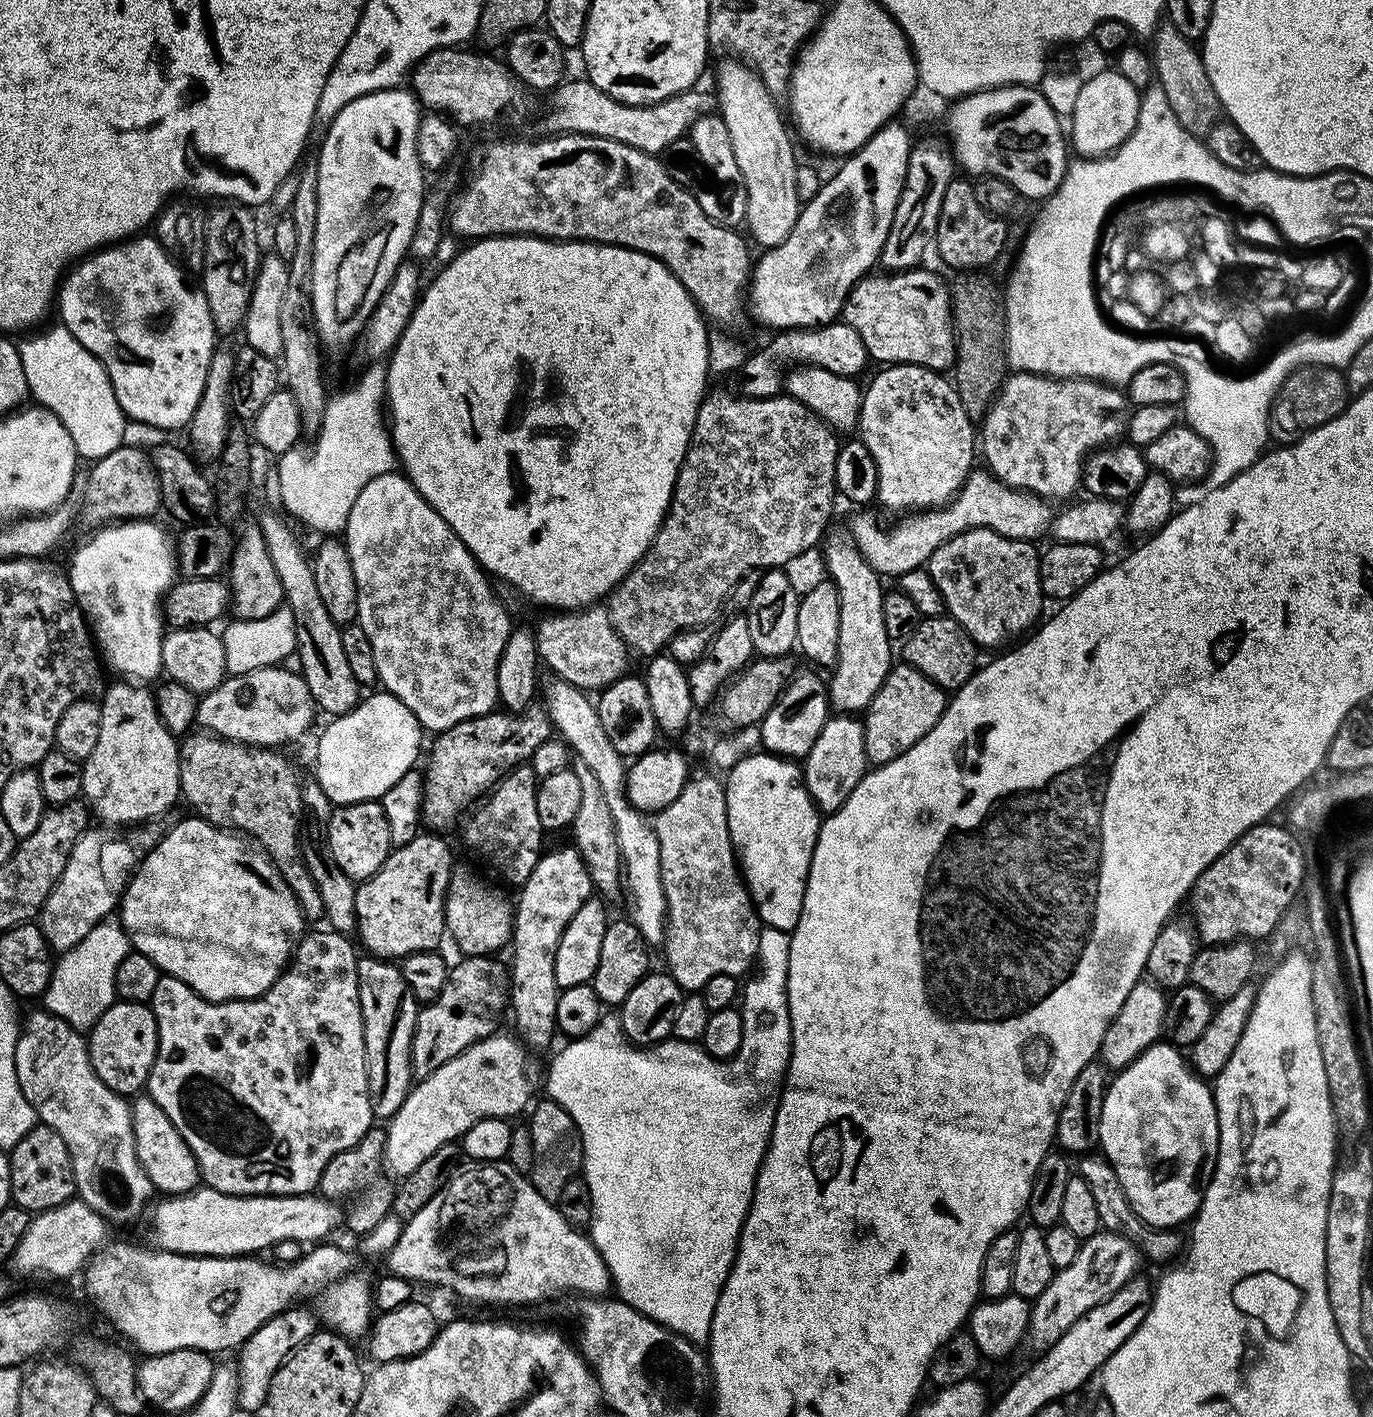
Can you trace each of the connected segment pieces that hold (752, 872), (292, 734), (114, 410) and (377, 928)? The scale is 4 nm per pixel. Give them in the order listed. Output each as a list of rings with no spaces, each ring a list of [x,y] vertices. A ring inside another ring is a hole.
[[[752,752],[727,771],[723,786],[727,826],[748,891],[755,903],[762,903],[768,872],[774,872],[772,902],[762,912],[773,927],[791,930],[801,916],[808,870],[822,823],[819,809],[804,788],[803,769],[789,757]]]
[[[284,666],[256,668],[237,673],[209,693],[213,733],[245,746],[276,746],[302,737],[311,726],[316,700],[309,681]]]
[[[84,348],[82,350],[82,354],[80,354],[80,358],[76,358],[76,364],[74,366],[68,366],[68,368],[24,368],[26,370],[26,378],[28,379],[30,385],[30,392],[33,397],[37,396],[39,403],[43,405],[43,407],[47,408],[48,411],[54,413],[55,416],[60,417],[60,421],[62,422],[62,426],[66,426],[66,430],[68,431],[68,435],[70,437],[71,447],[74,449],[76,447],[76,452],[81,456],[82,459],[88,460],[87,462],[95,462],[101,460],[102,458],[106,458],[106,454],[110,454],[114,449],[121,447],[125,443],[124,440],[124,424],[126,425],[126,417],[124,411],[120,408],[120,403],[118,402],[118,398],[114,394],[114,386],[110,382],[110,378],[108,377],[108,369],[104,367],[104,363],[101,362],[99,357],[95,355],[95,353],[90,350]]]
[[[419,834],[412,841],[401,848],[393,848],[391,854],[386,858],[384,865],[371,878],[356,884],[356,897],[354,898],[354,910],[356,911],[356,932],[360,940],[369,948],[371,955],[376,958],[396,958],[392,956],[405,956],[411,958],[417,954],[428,954],[440,944],[440,939],[445,939],[446,929],[444,926],[444,895],[448,893],[448,881],[452,879],[454,865],[452,865],[452,852],[448,844],[440,834]]]

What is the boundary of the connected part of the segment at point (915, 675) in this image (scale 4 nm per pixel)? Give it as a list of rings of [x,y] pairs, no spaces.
[[[897,663],[882,682],[882,686],[862,716],[864,745],[869,761],[887,764],[914,746],[938,722],[946,707],[946,695],[937,681],[931,680],[909,664]]]

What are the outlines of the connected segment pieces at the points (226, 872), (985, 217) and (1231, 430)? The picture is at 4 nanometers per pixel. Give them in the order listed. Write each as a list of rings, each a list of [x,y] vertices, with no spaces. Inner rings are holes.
[[[203,818],[195,819],[174,825],[155,841],[154,847],[143,857],[140,869],[125,886],[124,897],[118,900],[118,919],[129,933],[169,936],[176,940],[173,944],[156,944],[150,948],[152,959],[167,975],[182,978],[210,998],[231,999],[233,994],[239,993],[236,991],[240,983],[263,966],[272,947],[288,931],[299,933],[306,920],[290,886],[285,885],[280,873],[263,855],[255,856],[241,844],[241,837],[235,831],[225,830]]]
[[[954,178],[946,186],[946,194],[942,194],[942,206],[938,214],[938,222],[934,233],[934,248],[952,268],[960,270],[984,270],[987,264],[995,262],[1004,242],[1008,238],[1008,228],[999,216],[991,216],[978,203],[975,183],[971,179]]]
[[[1184,360],[1184,368],[1180,375],[1184,377],[1184,399],[1182,401],[1182,416],[1187,427],[1191,428],[1201,440],[1208,443],[1211,459],[1220,468],[1229,468],[1229,473],[1235,474],[1249,468],[1260,459],[1265,451],[1264,443],[1268,440],[1268,424],[1270,428],[1270,413],[1274,408],[1274,390],[1279,389],[1288,375],[1284,364],[1268,364],[1252,384],[1248,380],[1224,380],[1224,376],[1208,376],[1208,368],[1200,368],[1200,364],[1192,364],[1192,360]]]

